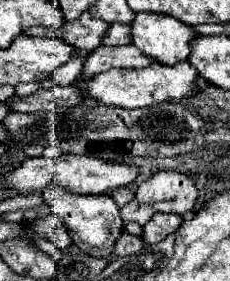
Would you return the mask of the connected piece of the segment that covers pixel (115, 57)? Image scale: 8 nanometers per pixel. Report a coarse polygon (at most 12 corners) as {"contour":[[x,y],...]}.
{"contour":[[99,46],[81,78],[111,68],[143,68],[155,60],[133,46]]}

